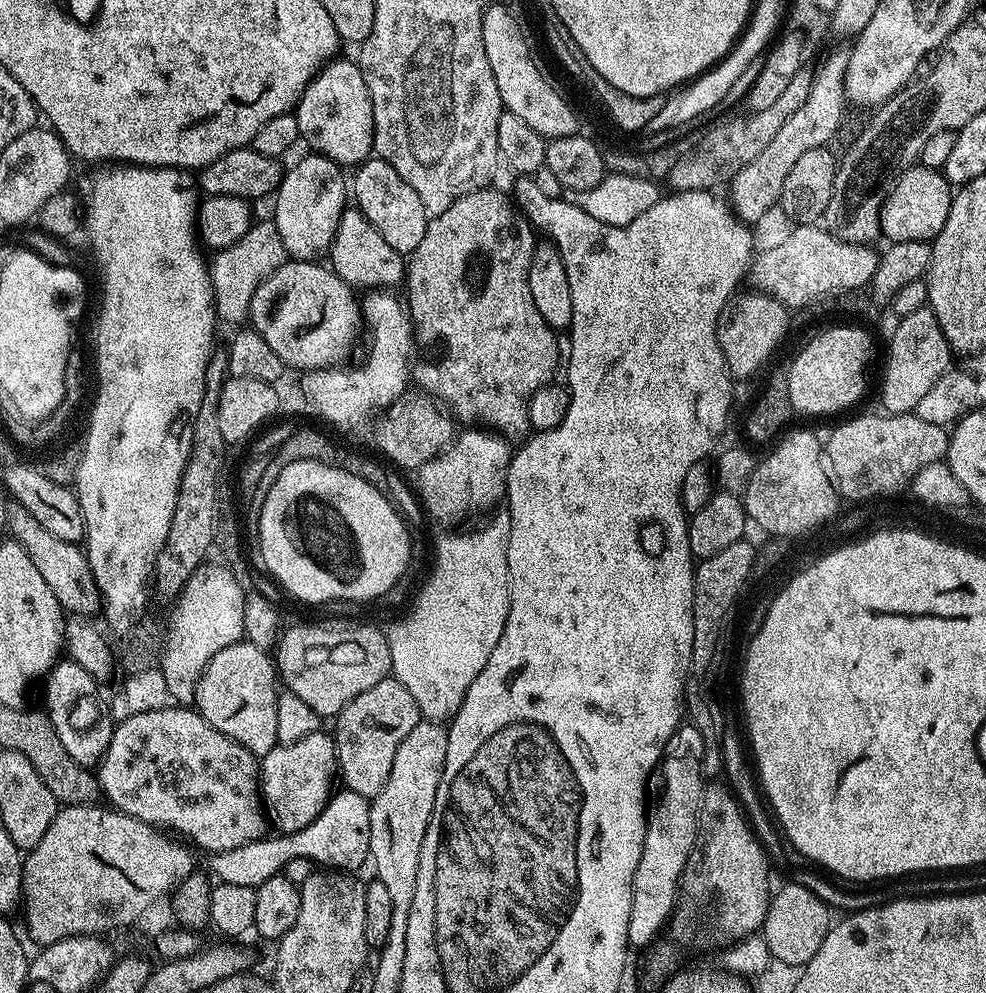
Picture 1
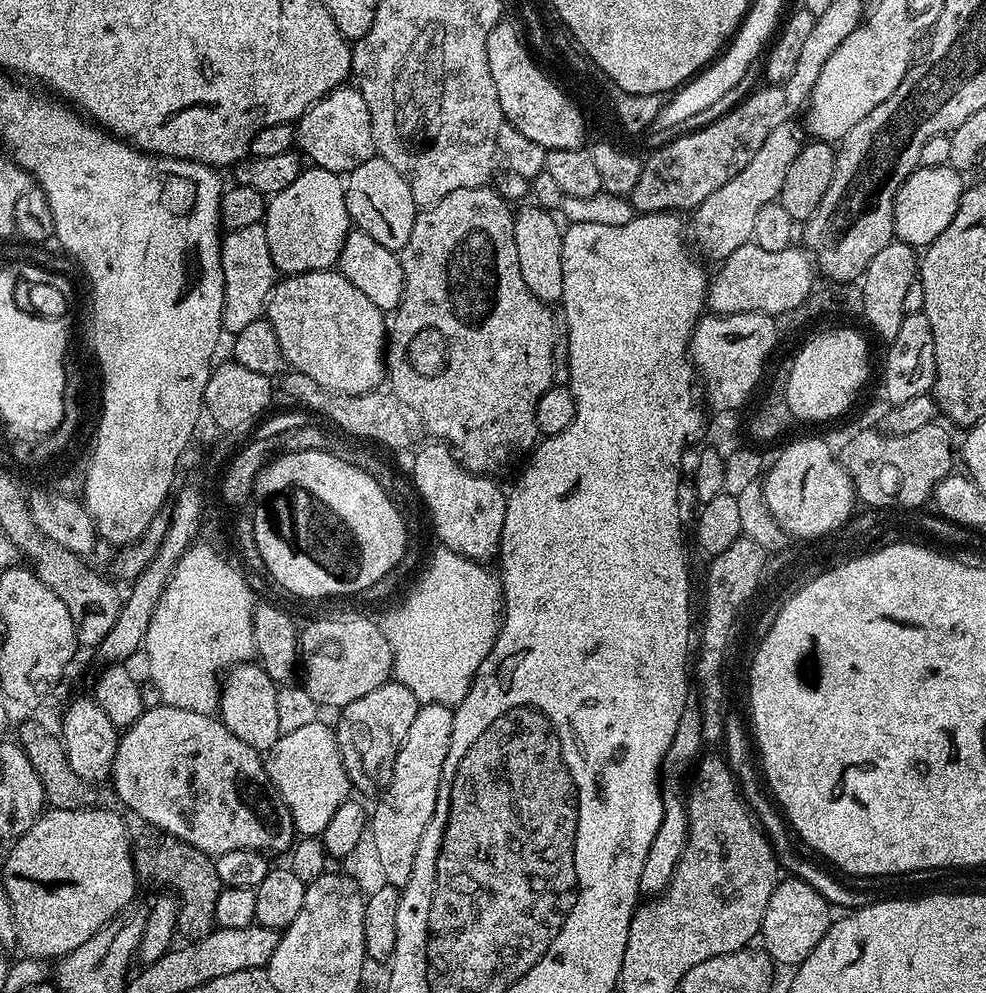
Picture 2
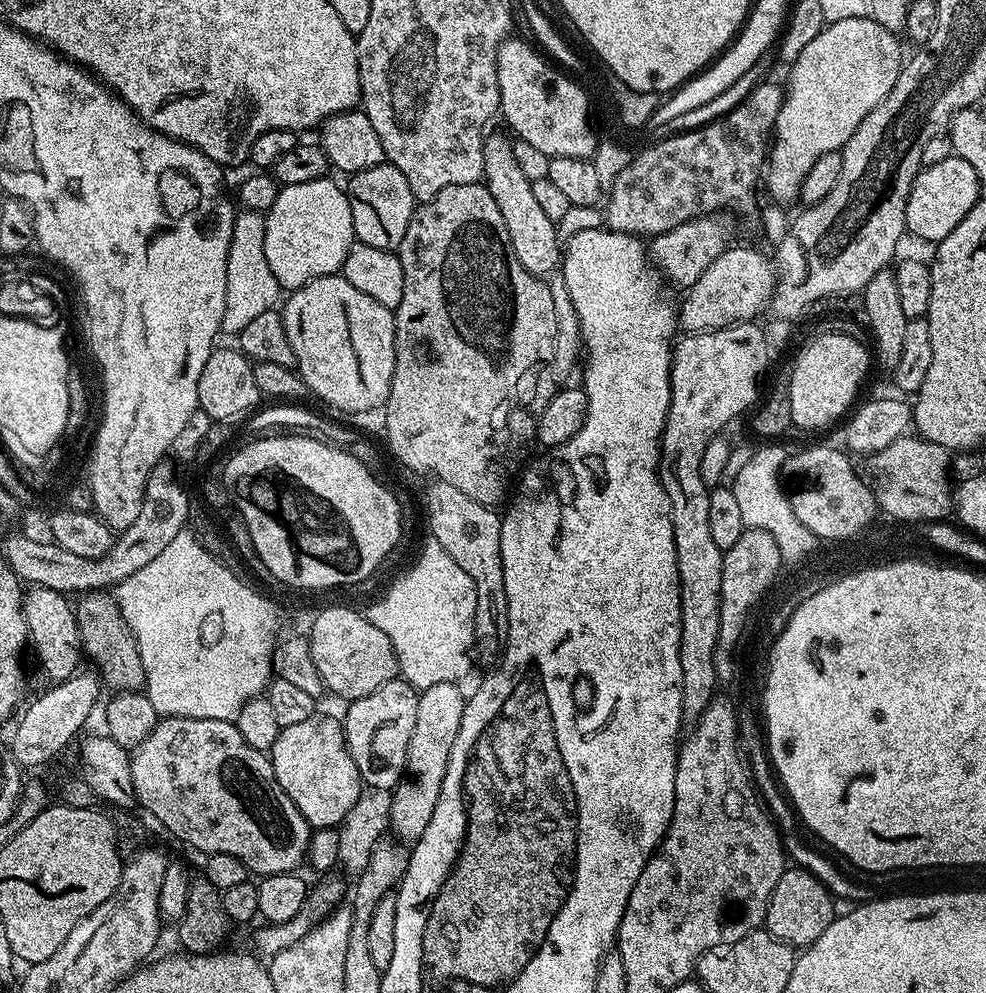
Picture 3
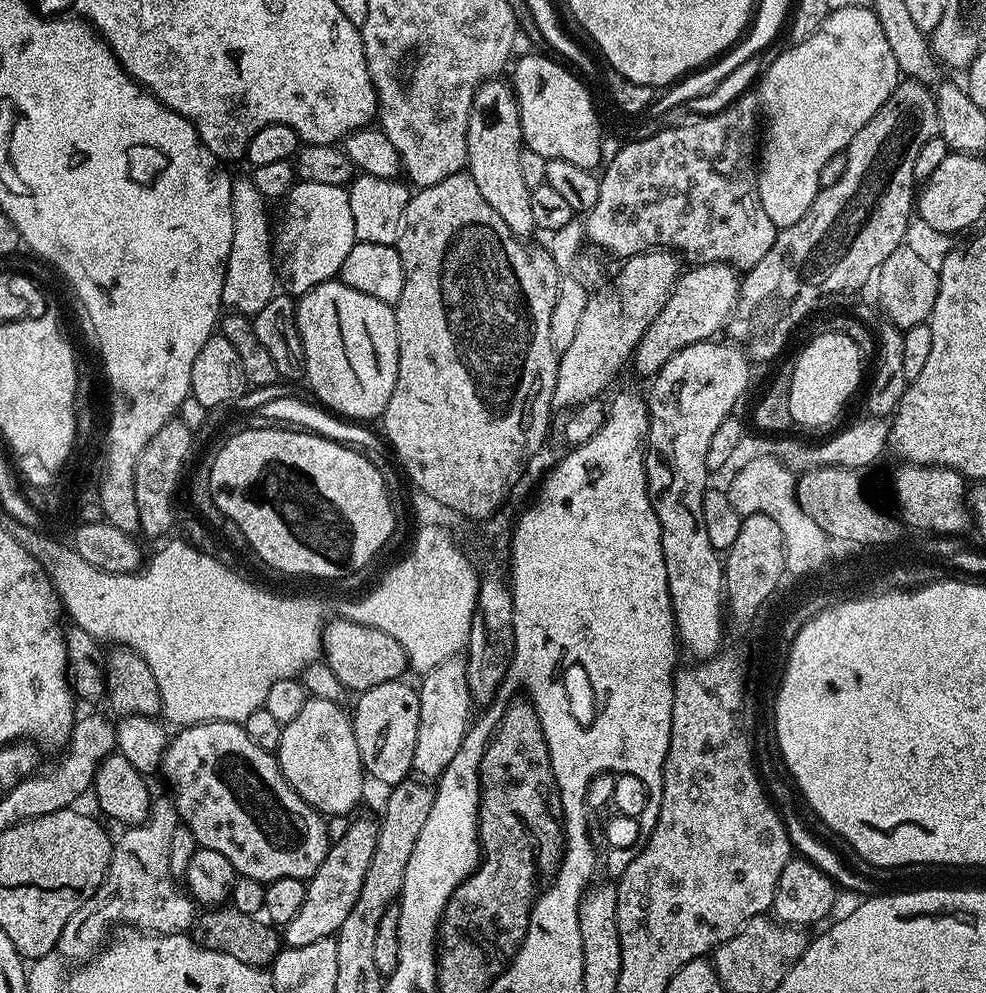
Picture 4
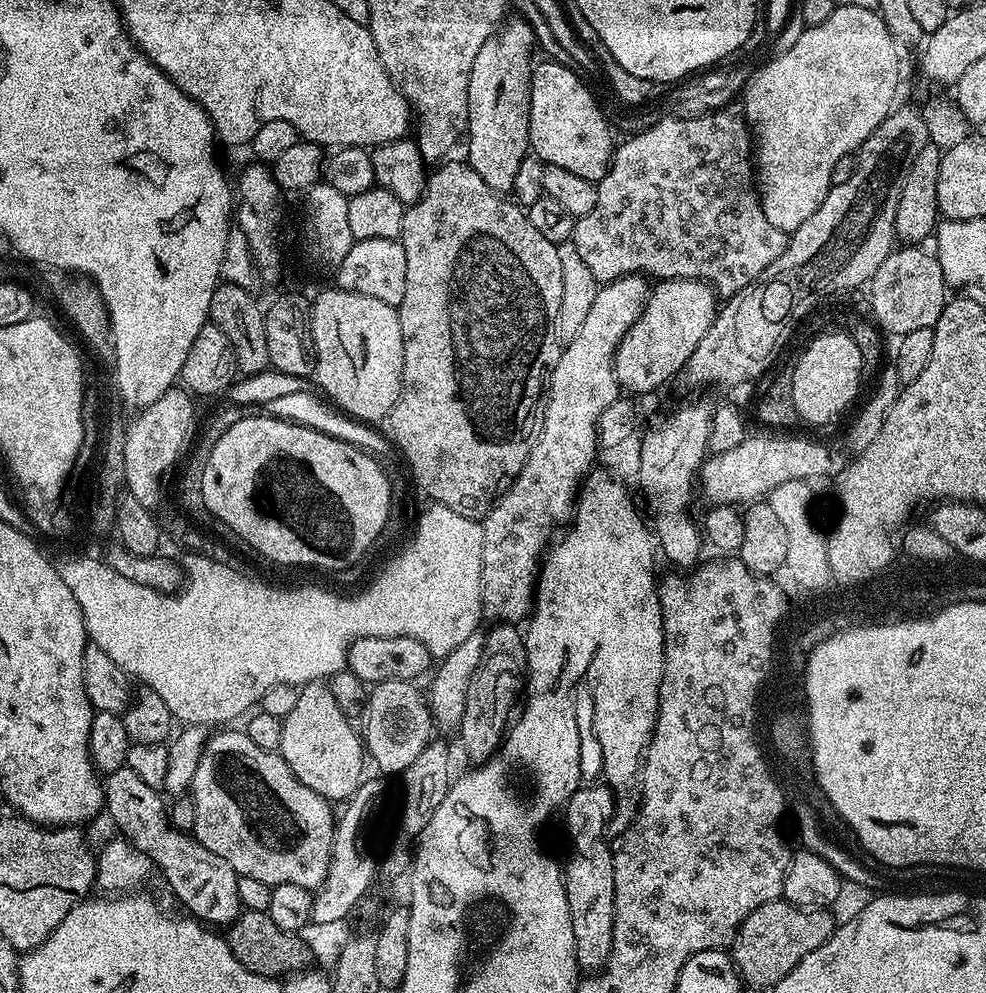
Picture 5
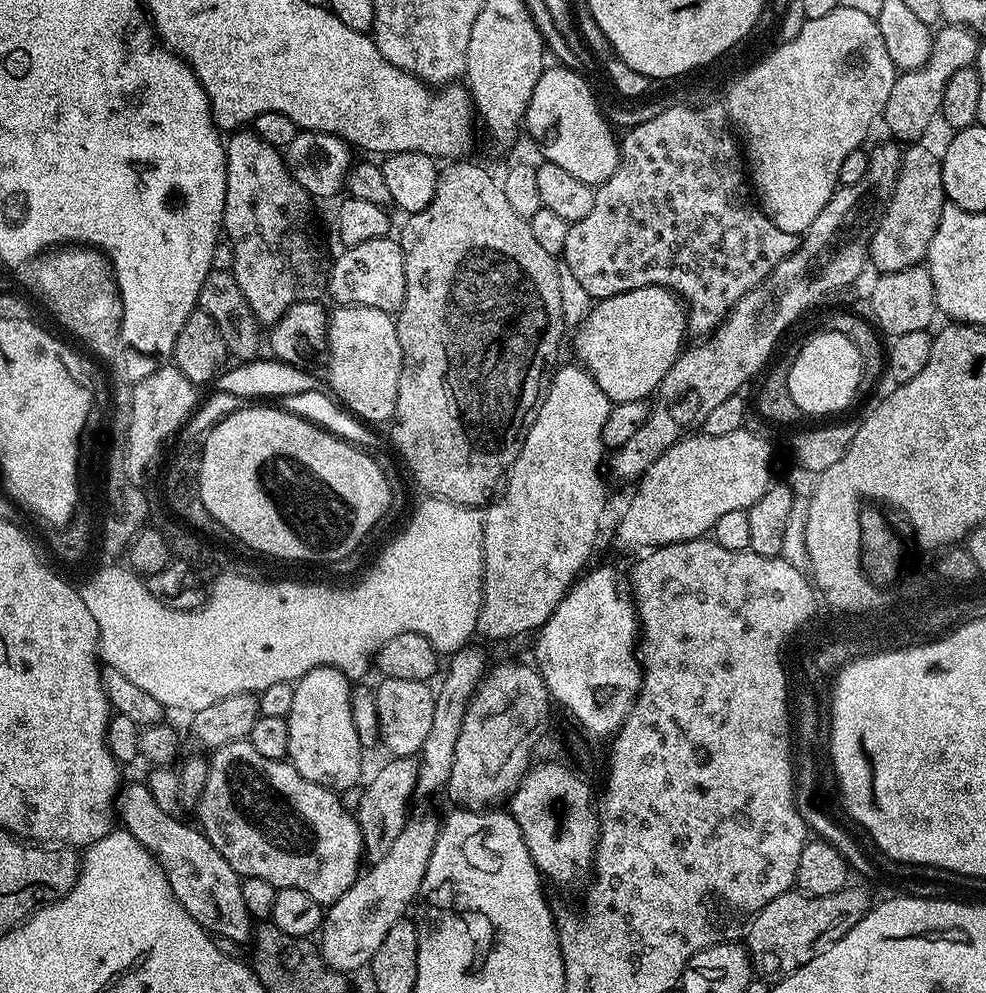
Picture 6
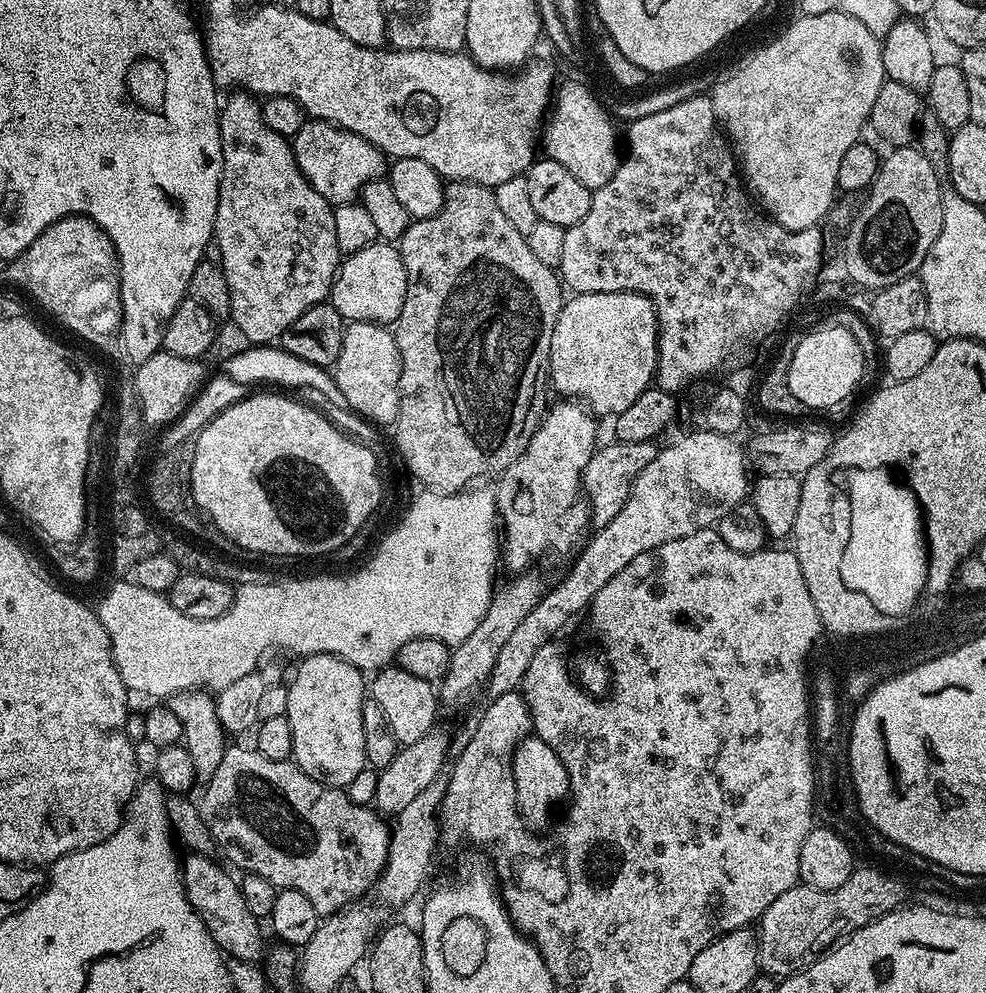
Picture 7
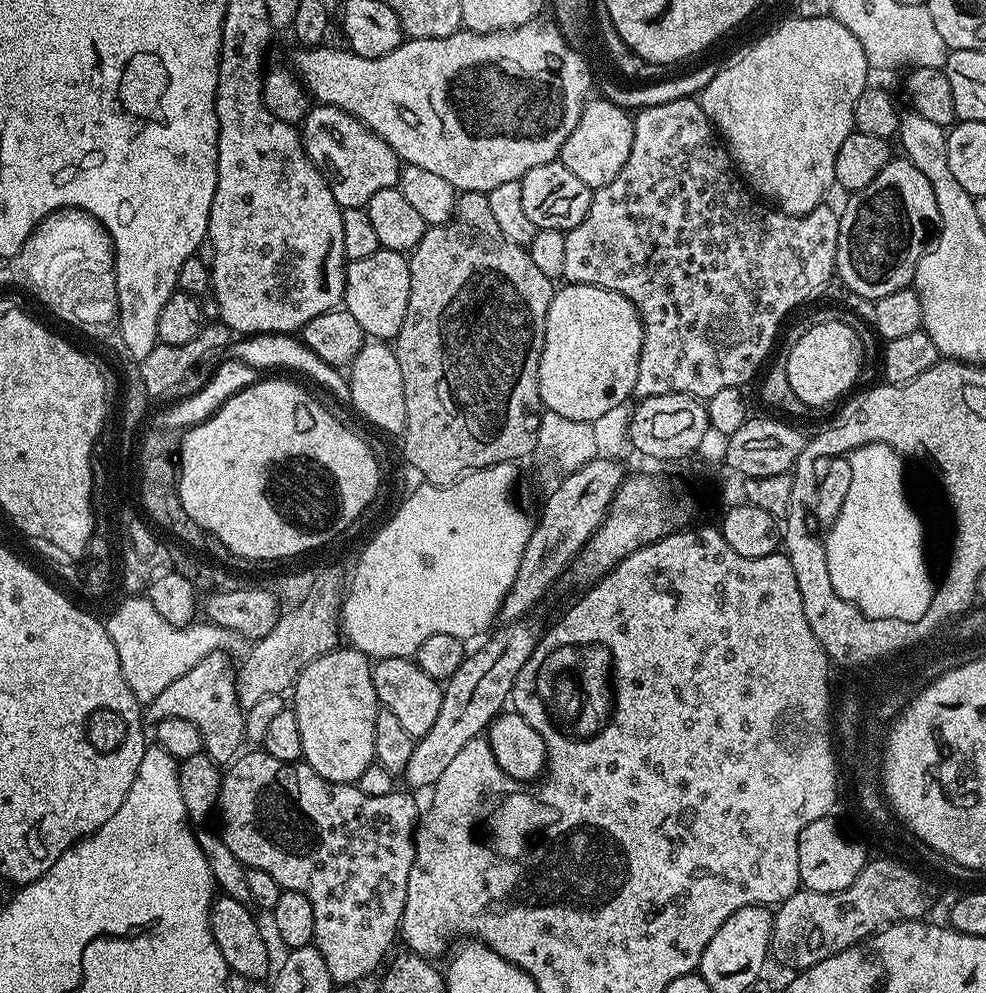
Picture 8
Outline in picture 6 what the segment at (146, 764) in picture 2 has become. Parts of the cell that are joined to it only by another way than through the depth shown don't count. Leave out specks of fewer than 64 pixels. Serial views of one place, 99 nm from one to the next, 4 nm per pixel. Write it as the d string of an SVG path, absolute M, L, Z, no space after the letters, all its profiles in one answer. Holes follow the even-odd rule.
M247 740L230 742L211 753L206 790L202 790L200 804L194 812L200 815L198 827L204 837L240 877L266 878L266 882L277 889L306 890L306 894L321 906L342 898L362 871L360 856L362 860L365 851L360 827L355 815L342 808L339 795L331 788L310 782L310 778L302 778L288 760L258 754Z

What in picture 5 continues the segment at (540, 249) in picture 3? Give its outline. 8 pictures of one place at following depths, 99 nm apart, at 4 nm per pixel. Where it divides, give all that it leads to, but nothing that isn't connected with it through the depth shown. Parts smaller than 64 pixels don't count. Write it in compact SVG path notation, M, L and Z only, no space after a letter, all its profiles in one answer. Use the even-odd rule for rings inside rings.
M505 19L497 28L496 32L484 43L478 50L478 56L474 58L474 66L470 70L470 82L468 83L468 126L466 129L466 144L468 140L468 156L466 162L474 170L478 170L478 175L482 177L482 182L490 186L495 192L501 194L511 193L514 186L514 177L518 175L518 166L522 166L525 156L529 155L530 145L528 143L528 131L530 130L530 86L532 85L532 69L534 59L532 60L532 28L524 20Z

